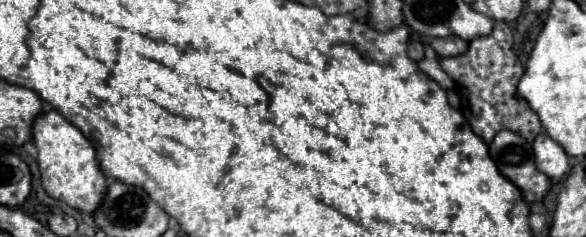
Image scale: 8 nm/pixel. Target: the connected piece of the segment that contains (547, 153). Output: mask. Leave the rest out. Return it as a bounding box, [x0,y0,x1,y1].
[532,132,570,182]

